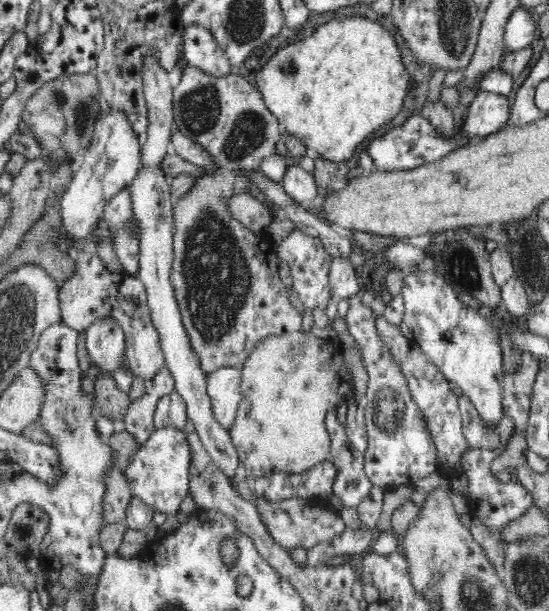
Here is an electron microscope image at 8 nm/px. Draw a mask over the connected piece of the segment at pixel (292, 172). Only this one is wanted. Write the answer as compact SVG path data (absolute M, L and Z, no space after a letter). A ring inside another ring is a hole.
M290 166L281 184L288 197L294 203L300 203L300 206L311 206L311 203L319 197L313 174L309 174L300 166Z

